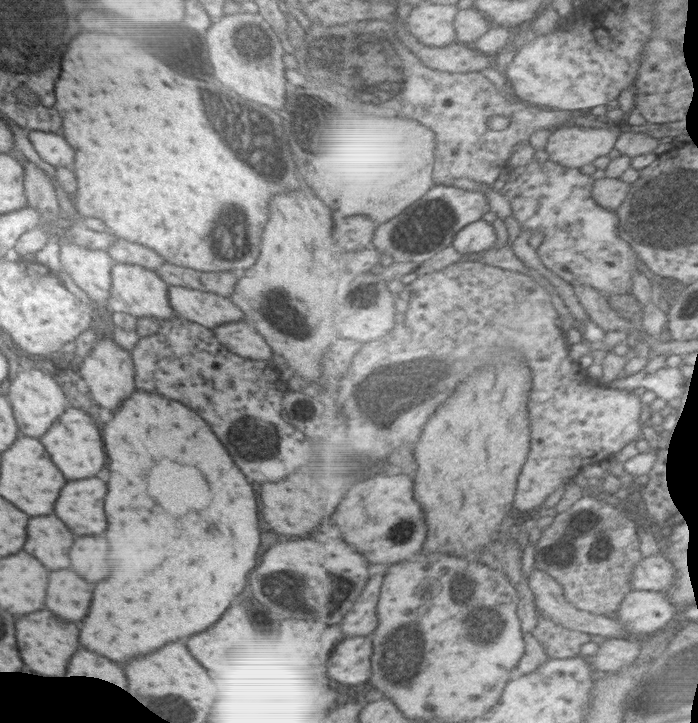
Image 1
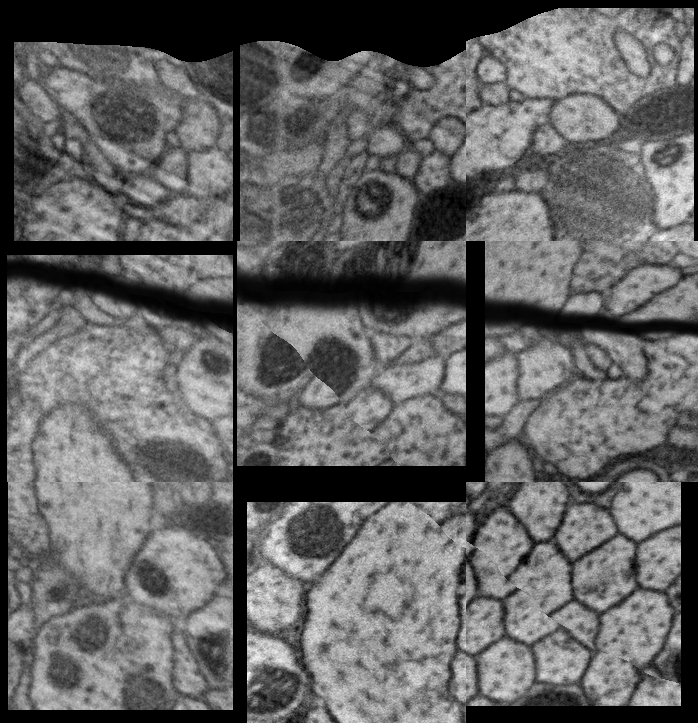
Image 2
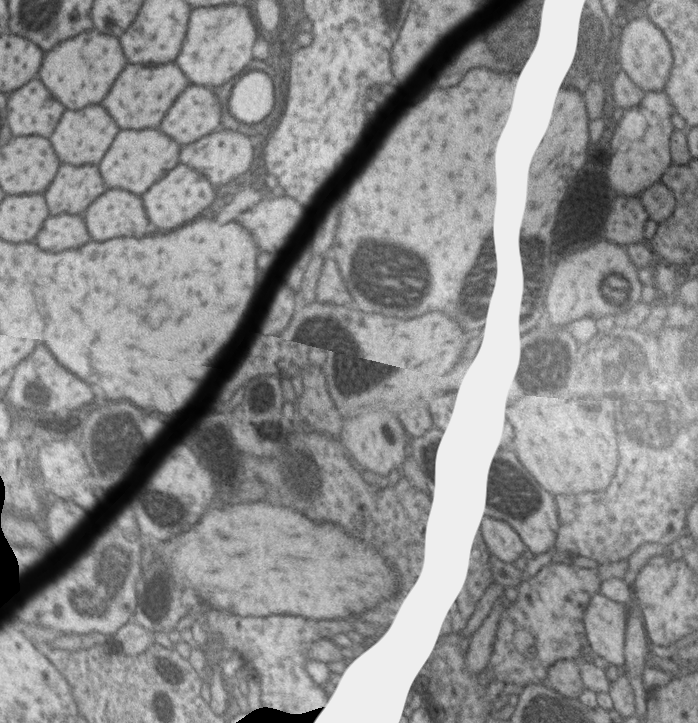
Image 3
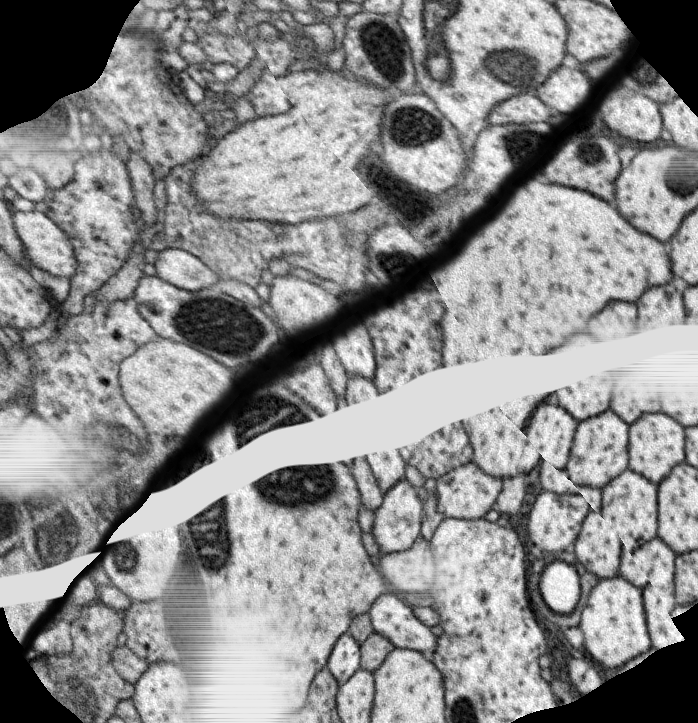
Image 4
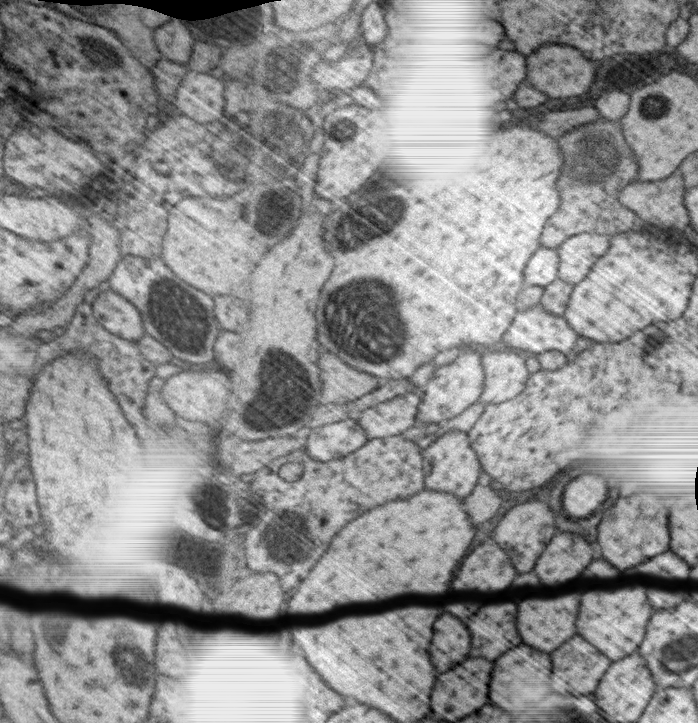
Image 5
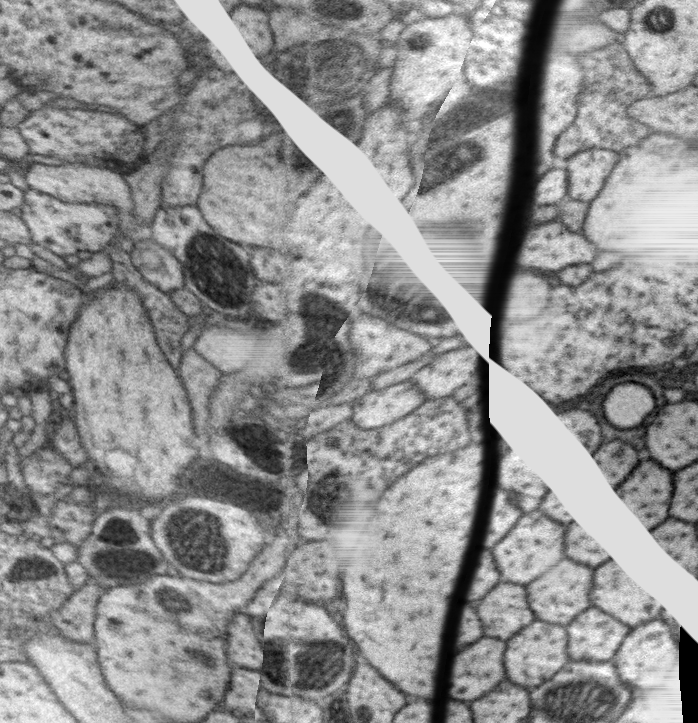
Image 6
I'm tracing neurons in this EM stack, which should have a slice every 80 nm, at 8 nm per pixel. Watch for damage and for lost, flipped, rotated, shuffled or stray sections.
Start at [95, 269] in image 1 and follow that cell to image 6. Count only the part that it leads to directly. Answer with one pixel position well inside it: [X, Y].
[526, 294]

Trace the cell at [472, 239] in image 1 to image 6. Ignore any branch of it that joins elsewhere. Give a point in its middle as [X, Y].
[169, 275]

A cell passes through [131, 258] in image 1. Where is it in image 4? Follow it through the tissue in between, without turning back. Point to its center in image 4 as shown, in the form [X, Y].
[371, 497]

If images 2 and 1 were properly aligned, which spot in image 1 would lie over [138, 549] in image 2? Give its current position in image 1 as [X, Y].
[422, 495]

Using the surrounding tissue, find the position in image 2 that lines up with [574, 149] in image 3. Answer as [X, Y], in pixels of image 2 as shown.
[494, 206]

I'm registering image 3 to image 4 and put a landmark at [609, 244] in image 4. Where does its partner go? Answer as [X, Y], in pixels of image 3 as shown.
[26, 303]

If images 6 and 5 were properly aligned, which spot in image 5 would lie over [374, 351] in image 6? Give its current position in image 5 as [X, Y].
[329, 383]

